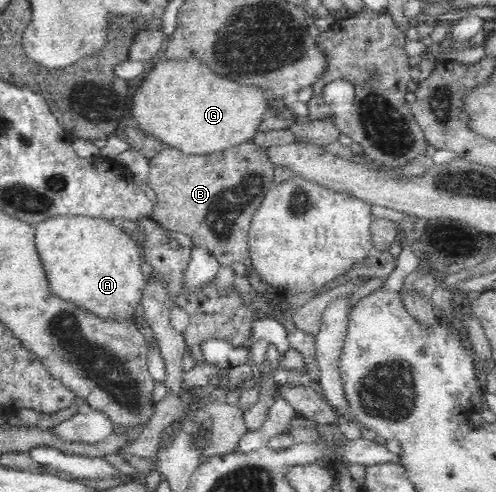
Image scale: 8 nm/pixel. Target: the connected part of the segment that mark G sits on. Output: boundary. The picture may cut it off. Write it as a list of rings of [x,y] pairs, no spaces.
[[[157,59],[155,68],[147,75],[133,95],[131,103],[132,119],[145,136],[154,137],[164,146],[178,149],[189,155],[205,155],[216,151],[225,151],[230,147],[245,143],[253,137],[261,117],[271,108],[271,101],[265,91],[255,85],[235,83],[226,77],[215,75],[207,65],[198,59],[177,59],[169,62]]]

